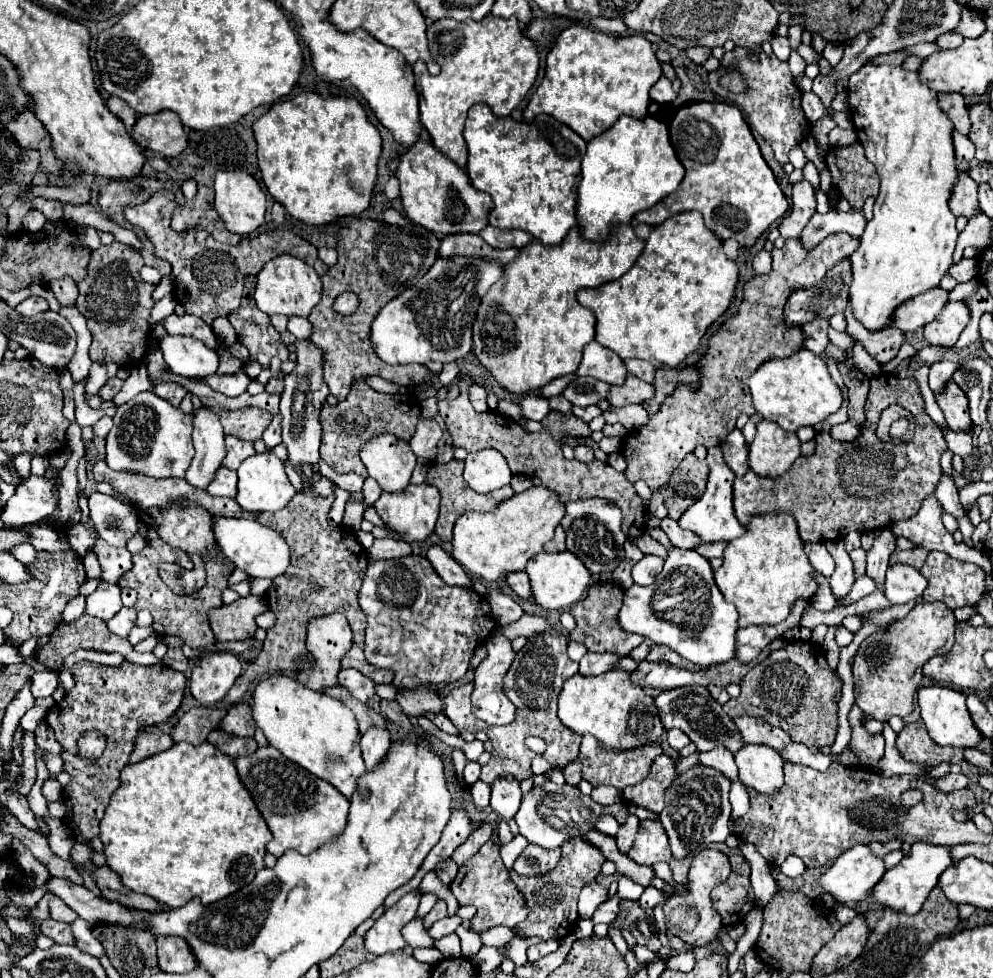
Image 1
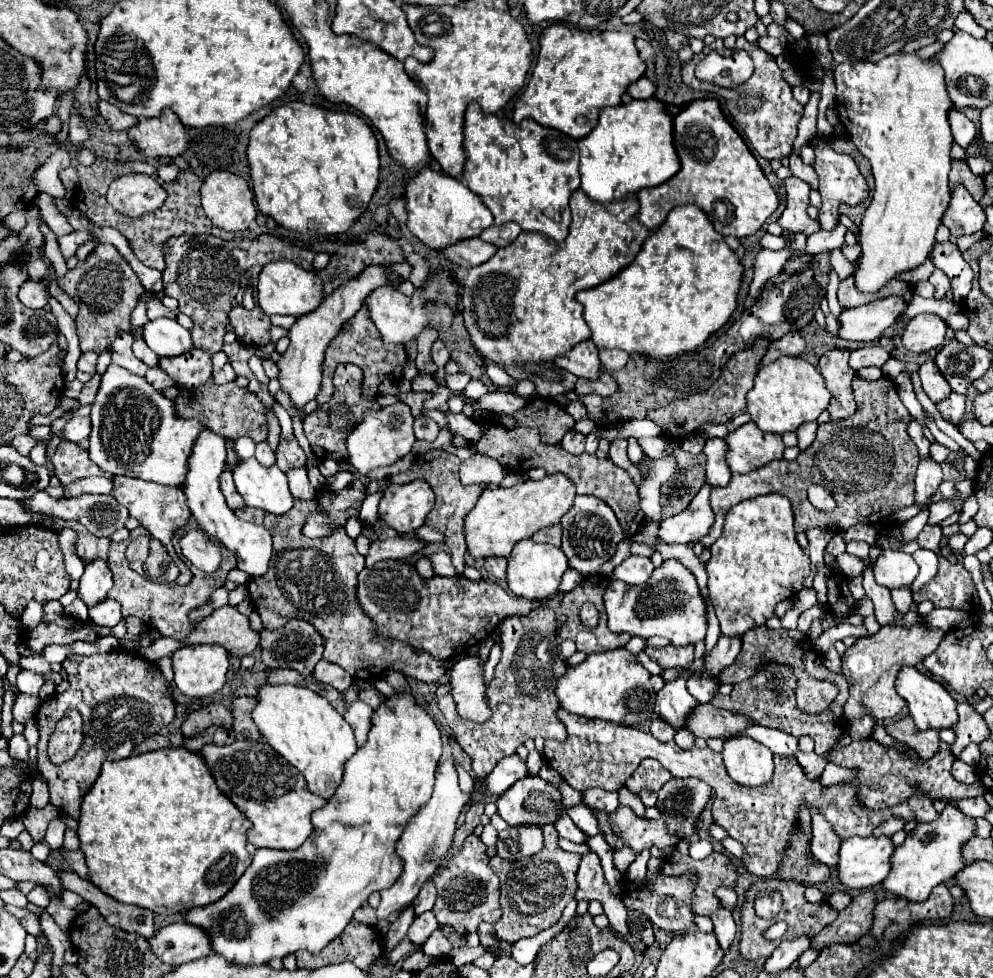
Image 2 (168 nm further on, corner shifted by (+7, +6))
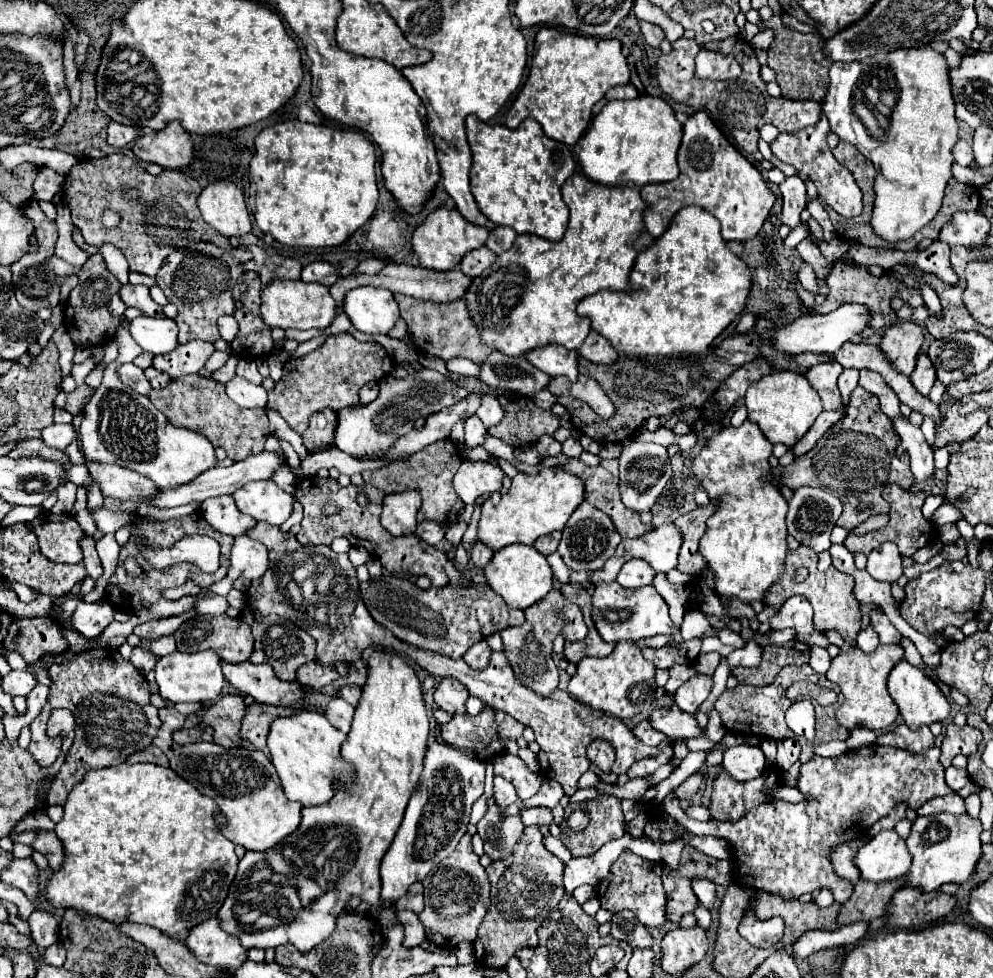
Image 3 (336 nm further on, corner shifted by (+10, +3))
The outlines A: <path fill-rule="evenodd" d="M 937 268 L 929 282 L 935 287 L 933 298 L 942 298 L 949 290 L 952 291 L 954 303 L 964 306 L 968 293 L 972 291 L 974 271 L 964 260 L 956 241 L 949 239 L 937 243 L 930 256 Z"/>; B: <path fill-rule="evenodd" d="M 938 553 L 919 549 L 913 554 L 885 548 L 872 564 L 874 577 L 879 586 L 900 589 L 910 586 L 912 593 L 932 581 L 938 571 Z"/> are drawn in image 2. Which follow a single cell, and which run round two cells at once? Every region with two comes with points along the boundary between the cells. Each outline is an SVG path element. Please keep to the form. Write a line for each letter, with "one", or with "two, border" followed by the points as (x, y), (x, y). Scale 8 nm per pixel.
A: two, border (937, 269), (941, 269), (948, 276), (951, 289)
B: two, border (911, 554), (918, 567), (918, 574), (913, 579), (911, 585)

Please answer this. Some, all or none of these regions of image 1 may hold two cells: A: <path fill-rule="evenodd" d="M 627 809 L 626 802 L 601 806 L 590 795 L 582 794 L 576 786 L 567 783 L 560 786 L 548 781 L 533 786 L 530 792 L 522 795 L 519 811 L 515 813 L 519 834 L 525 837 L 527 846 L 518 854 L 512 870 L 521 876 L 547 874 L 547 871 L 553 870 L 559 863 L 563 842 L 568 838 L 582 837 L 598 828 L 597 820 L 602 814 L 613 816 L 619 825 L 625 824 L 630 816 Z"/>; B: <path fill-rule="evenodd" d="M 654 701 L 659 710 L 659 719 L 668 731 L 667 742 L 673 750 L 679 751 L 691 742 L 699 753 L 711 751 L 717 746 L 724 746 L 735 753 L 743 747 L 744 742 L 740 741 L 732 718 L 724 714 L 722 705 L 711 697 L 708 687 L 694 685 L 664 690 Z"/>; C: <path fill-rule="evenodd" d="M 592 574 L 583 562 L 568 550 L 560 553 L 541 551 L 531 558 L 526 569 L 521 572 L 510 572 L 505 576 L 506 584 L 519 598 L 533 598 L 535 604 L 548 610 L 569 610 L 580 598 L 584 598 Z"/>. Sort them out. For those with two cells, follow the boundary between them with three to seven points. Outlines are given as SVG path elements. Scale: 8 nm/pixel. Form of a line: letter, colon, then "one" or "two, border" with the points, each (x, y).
A: two, border (527, 843), (530, 842), (547, 848), (560, 848)
B: two, border (667, 730), (671, 728), (680, 729), (691, 741)
C: two, border (524, 571), (528, 577), (530, 595), (532, 597)

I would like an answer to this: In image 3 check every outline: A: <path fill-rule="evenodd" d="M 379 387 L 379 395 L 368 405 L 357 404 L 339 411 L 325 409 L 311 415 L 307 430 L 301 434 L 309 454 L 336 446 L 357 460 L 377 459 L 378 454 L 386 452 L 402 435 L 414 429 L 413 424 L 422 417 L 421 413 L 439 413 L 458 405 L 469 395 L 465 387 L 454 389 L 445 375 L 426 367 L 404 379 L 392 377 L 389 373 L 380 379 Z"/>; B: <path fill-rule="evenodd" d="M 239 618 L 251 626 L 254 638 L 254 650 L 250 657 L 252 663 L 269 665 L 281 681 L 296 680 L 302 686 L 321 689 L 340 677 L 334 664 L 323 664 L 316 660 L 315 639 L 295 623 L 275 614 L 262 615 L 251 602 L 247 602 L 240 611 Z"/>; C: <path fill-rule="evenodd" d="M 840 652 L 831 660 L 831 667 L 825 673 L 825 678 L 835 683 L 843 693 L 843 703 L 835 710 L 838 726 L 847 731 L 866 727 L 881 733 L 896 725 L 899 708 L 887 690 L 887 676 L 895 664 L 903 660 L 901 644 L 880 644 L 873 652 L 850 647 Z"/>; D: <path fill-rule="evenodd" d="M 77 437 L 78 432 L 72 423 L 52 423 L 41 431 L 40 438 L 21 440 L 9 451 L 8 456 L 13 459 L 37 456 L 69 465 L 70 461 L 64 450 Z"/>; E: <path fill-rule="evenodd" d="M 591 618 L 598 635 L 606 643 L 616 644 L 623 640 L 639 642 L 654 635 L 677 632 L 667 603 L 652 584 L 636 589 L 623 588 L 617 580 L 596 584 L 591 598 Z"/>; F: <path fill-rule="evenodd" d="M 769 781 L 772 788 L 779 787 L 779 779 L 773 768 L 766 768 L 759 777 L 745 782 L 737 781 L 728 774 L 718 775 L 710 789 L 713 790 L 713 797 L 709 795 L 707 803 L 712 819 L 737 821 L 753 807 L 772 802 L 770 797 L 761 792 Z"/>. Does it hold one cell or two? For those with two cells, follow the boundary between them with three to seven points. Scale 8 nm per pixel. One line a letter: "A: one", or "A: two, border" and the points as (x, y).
A: two, border (336, 411), (336, 424), (333, 431), (334, 445)
B: two, border (315, 660), (305, 662), (296, 671), (296, 679)
C: one
D: two, border (40, 437), (48, 446), (59, 448), (63, 451)
E: one
F: one

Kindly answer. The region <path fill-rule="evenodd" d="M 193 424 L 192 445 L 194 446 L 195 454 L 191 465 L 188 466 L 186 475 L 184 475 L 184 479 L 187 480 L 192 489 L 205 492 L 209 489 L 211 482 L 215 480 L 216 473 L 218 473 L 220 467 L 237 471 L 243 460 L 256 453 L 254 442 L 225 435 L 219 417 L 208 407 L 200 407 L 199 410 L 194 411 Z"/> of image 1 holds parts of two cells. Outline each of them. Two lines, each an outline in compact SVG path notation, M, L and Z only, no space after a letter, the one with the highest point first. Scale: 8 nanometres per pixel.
M208 407L194 411L193 424L192 445L195 454L184 479L192 489L205 492L215 480L227 454L226 435L219 417Z
M225 436L227 454L222 461L222 467L237 471L243 460L255 455L254 442L241 440L235 436Z

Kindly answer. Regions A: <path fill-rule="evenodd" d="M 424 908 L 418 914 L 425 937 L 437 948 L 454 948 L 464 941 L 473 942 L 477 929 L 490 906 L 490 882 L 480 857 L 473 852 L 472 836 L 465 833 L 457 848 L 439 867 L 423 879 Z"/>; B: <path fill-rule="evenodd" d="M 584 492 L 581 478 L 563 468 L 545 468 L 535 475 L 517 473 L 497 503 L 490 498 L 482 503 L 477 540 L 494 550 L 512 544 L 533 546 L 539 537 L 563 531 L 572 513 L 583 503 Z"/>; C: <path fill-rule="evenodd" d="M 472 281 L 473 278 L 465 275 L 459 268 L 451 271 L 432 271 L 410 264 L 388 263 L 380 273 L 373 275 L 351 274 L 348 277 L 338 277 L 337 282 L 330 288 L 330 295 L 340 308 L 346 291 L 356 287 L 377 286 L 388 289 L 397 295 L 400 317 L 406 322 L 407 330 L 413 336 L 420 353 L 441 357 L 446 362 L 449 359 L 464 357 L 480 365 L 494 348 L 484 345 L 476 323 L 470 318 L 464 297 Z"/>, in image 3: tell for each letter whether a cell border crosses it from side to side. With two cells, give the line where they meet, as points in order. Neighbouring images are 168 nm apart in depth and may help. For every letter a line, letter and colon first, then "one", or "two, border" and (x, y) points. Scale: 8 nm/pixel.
A: one
B: one
C: two, border (397, 295), (401, 293), (418, 299), (439, 302), (449, 302), (463, 298)

